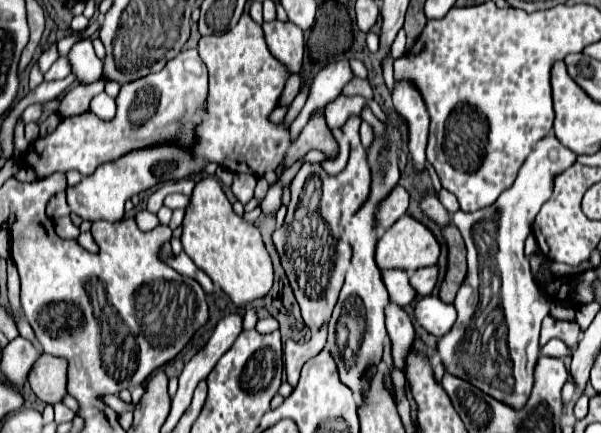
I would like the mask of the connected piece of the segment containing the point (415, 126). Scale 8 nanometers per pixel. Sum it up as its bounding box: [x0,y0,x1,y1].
[393,79,429,171]

